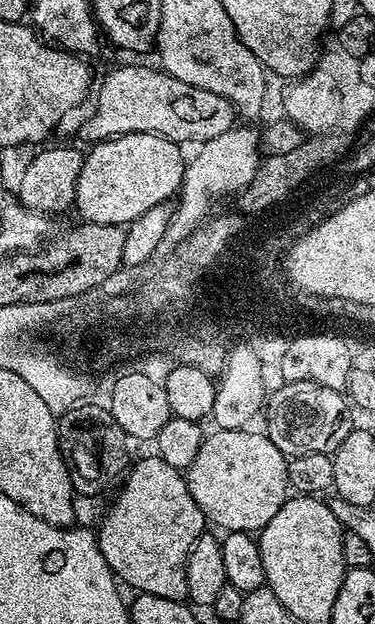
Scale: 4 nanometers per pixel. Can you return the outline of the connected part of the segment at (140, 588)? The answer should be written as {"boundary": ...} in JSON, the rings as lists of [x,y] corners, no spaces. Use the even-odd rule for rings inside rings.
{"boundary":[[[151,453],[132,467],[133,464],[101,528],[95,531],[96,545],[114,576],[126,588],[134,587],[132,590],[142,595],[184,600],[185,562],[193,542],[206,530],[207,520],[191,497],[186,476],[159,454]]]}

